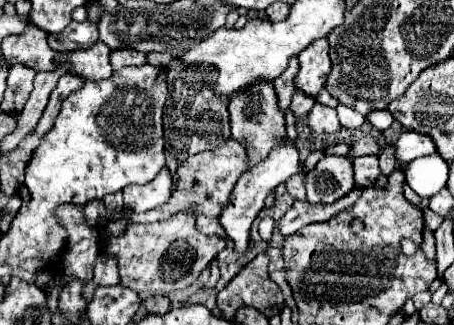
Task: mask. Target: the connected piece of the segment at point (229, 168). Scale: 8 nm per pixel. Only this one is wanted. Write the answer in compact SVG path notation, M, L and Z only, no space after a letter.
M229 139L227 143L223 143L221 147L213 149L213 151L203 151L197 155L189 155L185 161L179 163L177 167L177 183L173 189L173 195L167 203L163 203L161 207L155 207L151 211L145 213L125 213L125 211L115 211L107 217L107 231L111 235L119 235L125 231L125 227L129 223L151 223L151 221L159 221L163 217L167 217L169 213L181 211L183 207L187 207L187 203L195 203L197 205L197 229L205 235L217 235L227 239L225 231L221 231L221 223L217 223L217 219L221 217L221 211L225 209L225 203L229 201L229 191L233 191L233 183L237 183L237 179L245 173L247 169L247 149L237 143L235 139Z

